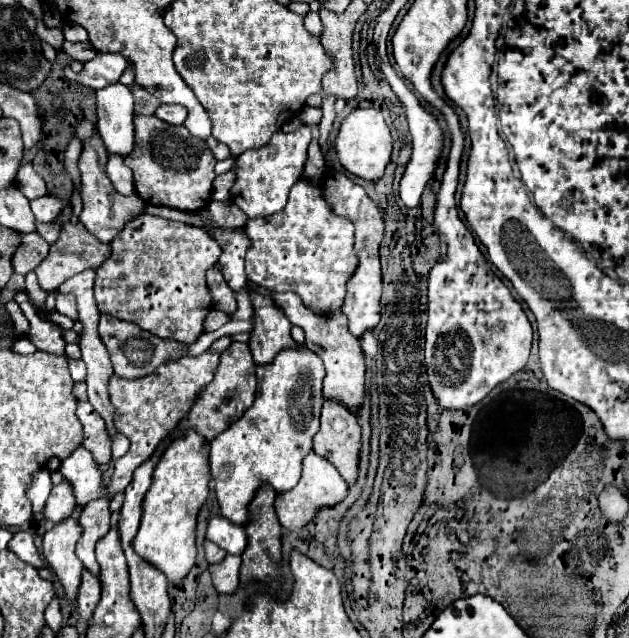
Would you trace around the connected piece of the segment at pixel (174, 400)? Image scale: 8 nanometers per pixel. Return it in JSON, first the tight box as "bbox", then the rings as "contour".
{"bbox":[107,350,221,494],"contour":[[[211,350],[195,358],[183,356],[181,360],[161,364],[153,374],[133,380],[111,374],[109,400],[115,408],[115,428],[131,440],[131,446],[123,458],[115,460],[115,472],[107,486],[107,492],[113,494],[125,490],[135,468],[147,462],[155,454],[157,446],[175,432],[183,418],[187,418],[191,404],[195,404],[195,400],[199,398],[199,392],[213,380],[215,368],[219,366],[219,356],[221,352]]]}

